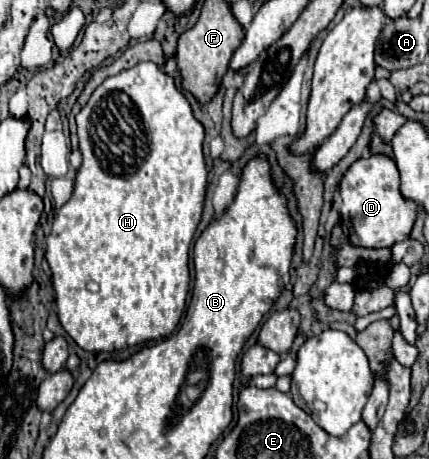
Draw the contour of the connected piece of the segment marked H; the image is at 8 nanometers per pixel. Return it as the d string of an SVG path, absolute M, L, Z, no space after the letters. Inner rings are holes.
M139 62L129 70L121 70L119 74L105 78L91 94L89 102L75 116L75 120L77 120L77 138L79 138L83 164L77 170L75 190L71 198L59 208L53 220L51 234L47 236L47 250L45 250L45 258L53 272L53 288L55 288L59 322L65 328L65 332L87 352L115 352L125 346L167 338L179 326L185 310L187 294L189 294L189 246L193 242L197 224L201 222L205 190L207 190L207 168L203 158L205 128L193 116L191 104L185 98L185 94L175 86L175 80L167 76L155 62Z

